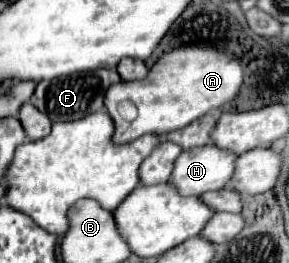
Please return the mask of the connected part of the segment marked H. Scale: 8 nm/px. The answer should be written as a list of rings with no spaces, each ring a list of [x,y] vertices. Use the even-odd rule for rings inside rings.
[[[201,146],[185,150],[173,162],[173,172],[167,180],[181,196],[199,196],[209,190],[221,190],[231,178],[235,154],[217,146]]]

